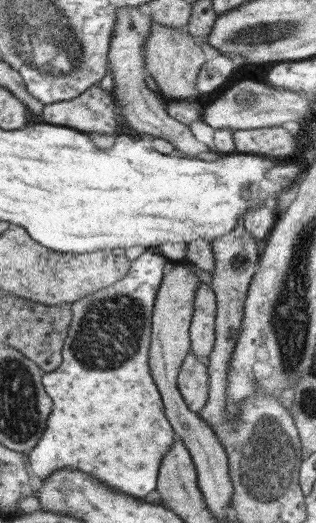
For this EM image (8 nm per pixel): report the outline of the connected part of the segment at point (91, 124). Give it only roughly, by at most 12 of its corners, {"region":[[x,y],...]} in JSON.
{"region":[[99,84],[45,105],[44,124],[113,135],[122,120]]}

